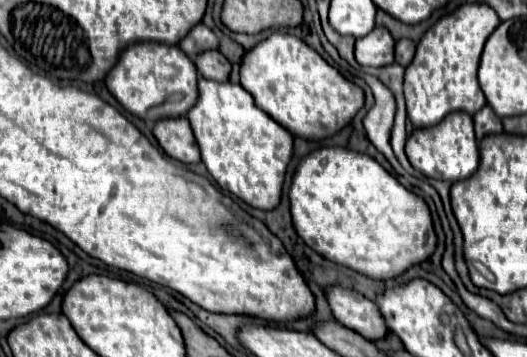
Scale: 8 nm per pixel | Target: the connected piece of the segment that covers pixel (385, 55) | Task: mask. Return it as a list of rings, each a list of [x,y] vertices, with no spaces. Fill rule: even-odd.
[[[375,27],[369,35],[355,41],[355,59],[359,65],[385,67],[393,63],[395,41],[383,27]]]

